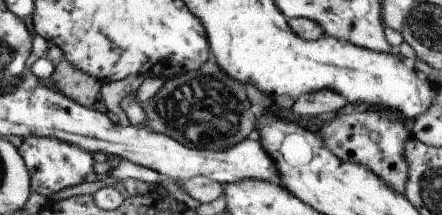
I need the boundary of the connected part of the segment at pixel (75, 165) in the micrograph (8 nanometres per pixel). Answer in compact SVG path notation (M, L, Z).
M42 136L24 138L18 146L17 152L28 170L30 192L40 194L47 199L64 188L84 182L86 175L93 170L92 154L80 150L78 146L60 142L56 138Z

